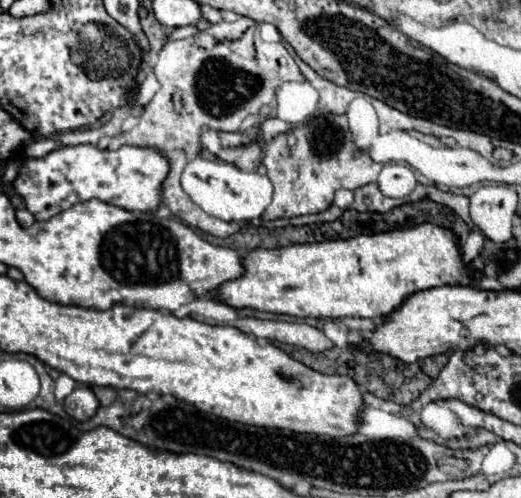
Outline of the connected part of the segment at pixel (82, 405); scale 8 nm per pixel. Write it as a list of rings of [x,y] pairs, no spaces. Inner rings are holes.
[[[77,386],[67,398],[65,398],[65,404],[63,404],[65,412],[79,420],[79,422],[85,422],[89,420],[97,408],[99,408],[99,400],[95,398],[95,394],[91,392],[89,386]]]

